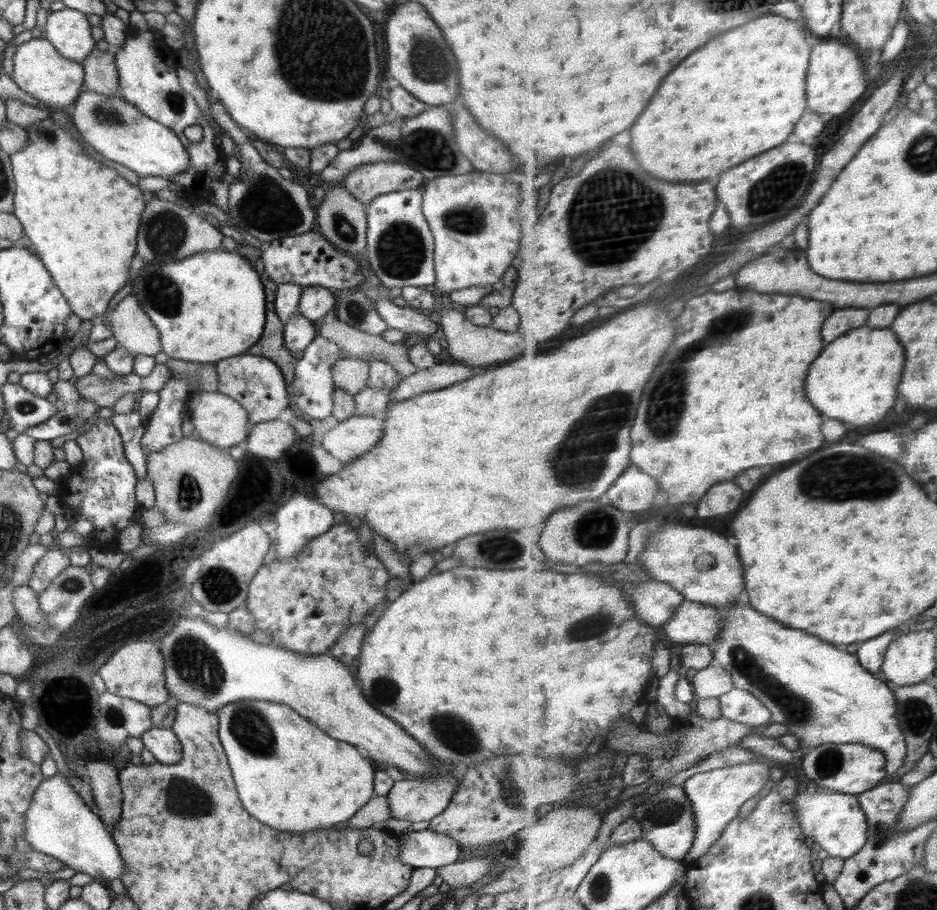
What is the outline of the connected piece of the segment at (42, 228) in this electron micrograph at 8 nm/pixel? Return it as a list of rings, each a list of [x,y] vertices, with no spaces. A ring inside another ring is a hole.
[[[51,117],[33,124],[30,128],[26,128],[26,132],[28,135],[28,145],[26,145],[22,151],[14,152],[14,154],[10,155],[10,166],[12,166],[15,182],[13,198],[14,211],[12,214],[18,218],[24,232],[26,232],[26,236],[30,242],[32,242],[34,250],[36,250],[36,252],[34,252],[35,255],[42,260],[42,264],[44,264],[46,270],[51,274],[54,285],[60,290],[64,298],[66,298],[72,312],[76,314],[76,316],[79,316],[82,321],[91,320],[95,316],[104,316],[108,311],[110,299],[112,299],[122,287],[128,285],[130,280],[128,270],[130,270],[130,262],[132,262],[132,258],[134,258],[134,254],[136,254],[136,236],[138,236],[142,210],[144,210],[145,206],[143,192],[138,186],[130,184],[130,182],[127,182],[122,176],[118,175],[116,169],[110,169],[108,166],[94,160],[94,158],[86,153],[84,148],[78,145],[72,133],[58,126]]]

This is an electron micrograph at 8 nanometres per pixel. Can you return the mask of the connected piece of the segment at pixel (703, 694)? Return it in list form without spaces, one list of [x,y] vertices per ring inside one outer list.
[[[717,663],[698,671],[692,682],[697,697],[705,699],[719,699],[737,688],[732,673]]]

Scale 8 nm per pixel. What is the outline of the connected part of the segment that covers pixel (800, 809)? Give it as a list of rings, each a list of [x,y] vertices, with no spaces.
[[[820,787],[812,794],[810,791],[798,793],[795,800],[797,817],[801,819],[802,828],[827,850],[832,857],[843,859],[855,857],[869,841],[869,818],[861,805],[860,794],[848,794]]]

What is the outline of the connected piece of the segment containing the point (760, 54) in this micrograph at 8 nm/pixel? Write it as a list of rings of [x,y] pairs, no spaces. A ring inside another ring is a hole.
[[[762,16],[756,22],[750,22],[748,26],[742,26],[738,30],[732,30],[724,36],[718,36],[714,42],[710,42],[708,46],[704,46],[702,50],[698,50],[698,54],[690,56],[678,70],[674,70],[674,74],[670,74],[670,78],[666,78],[662,90],[656,94],[654,102],[650,104],[650,110],[646,110],[646,114],[642,114],[642,118],[636,122],[636,126],[630,130],[634,136],[634,154],[638,154],[638,160],[644,164],[644,168],[648,172],[652,172],[656,178],[662,180],[712,180],[720,178],[724,172],[728,172],[730,168],[736,168],[742,162],[748,162],[752,158],[756,158],[762,152],[768,152],[784,145],[794,134],[798,122],[802,120],[802,116],[808,110],[808,92],[806,92],[806,82],[808,82],[808,70],[810,70],[810,62],[814,46],[808,44],[808,32],[804,30],[806,21],[802,18],[802,22],[798,20],[790,20],[784,16]]]

